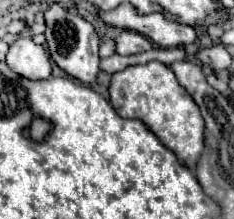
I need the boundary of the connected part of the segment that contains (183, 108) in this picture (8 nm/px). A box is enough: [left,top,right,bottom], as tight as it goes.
[109,61,205,169]

